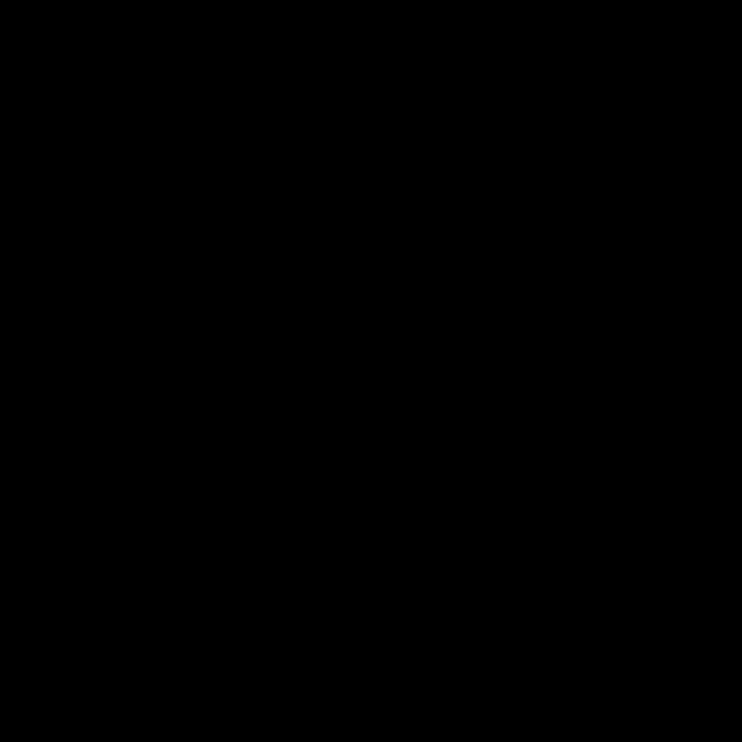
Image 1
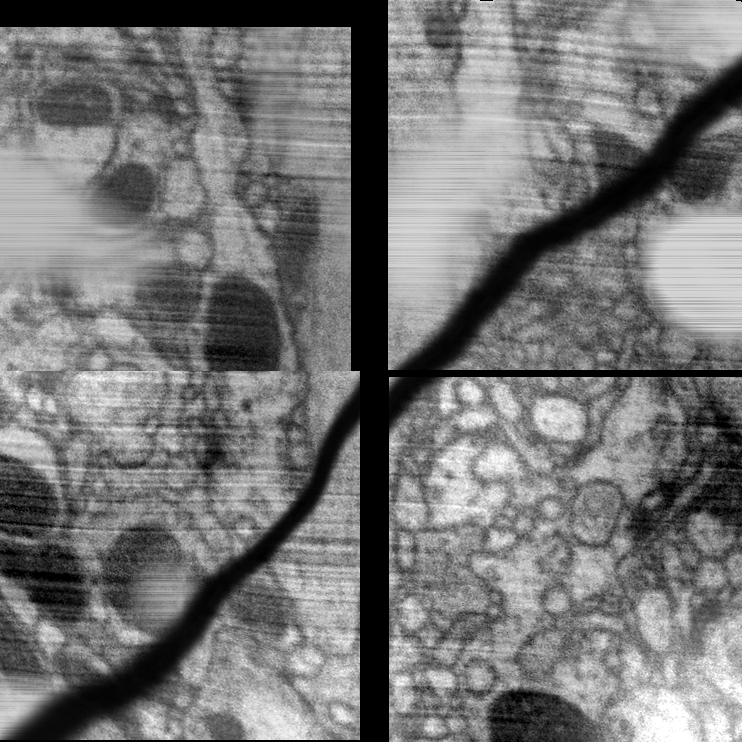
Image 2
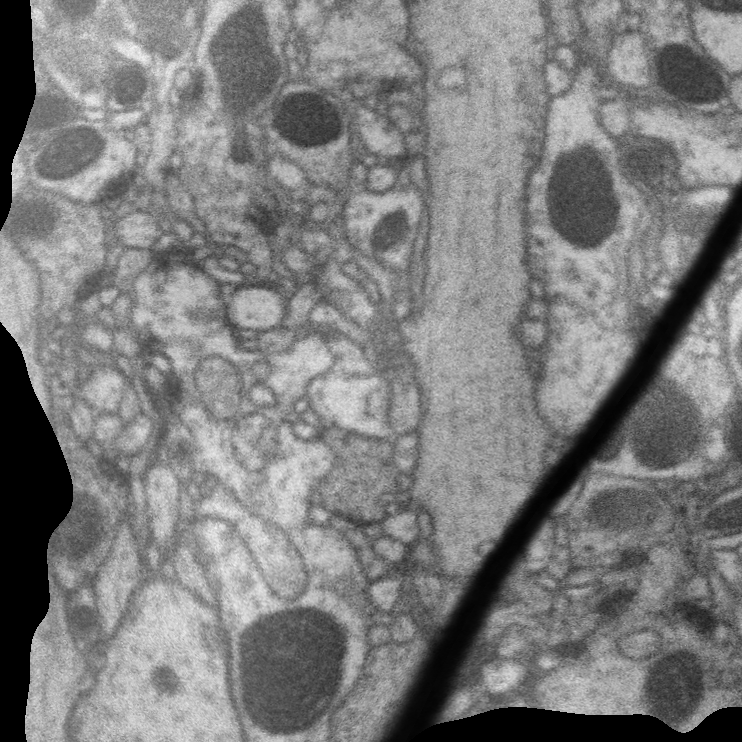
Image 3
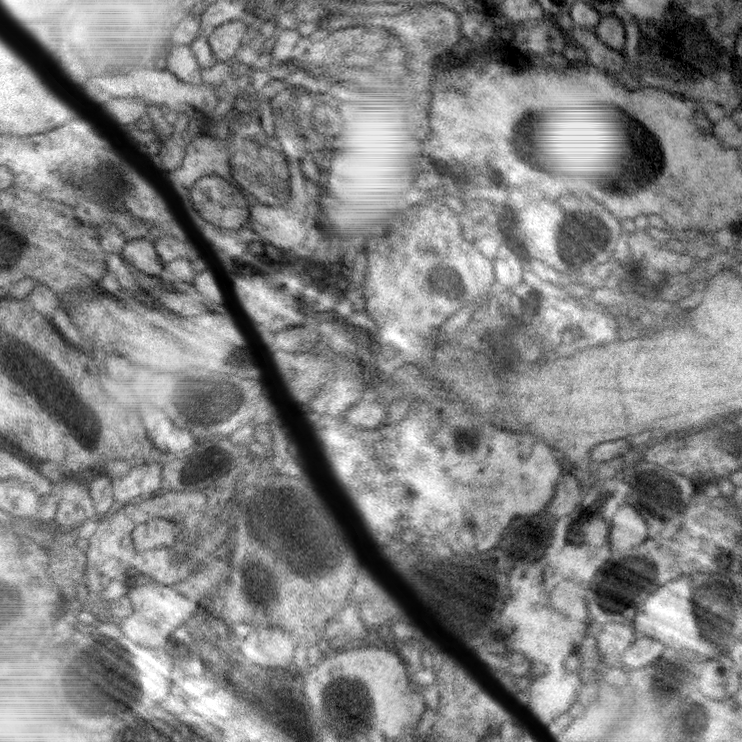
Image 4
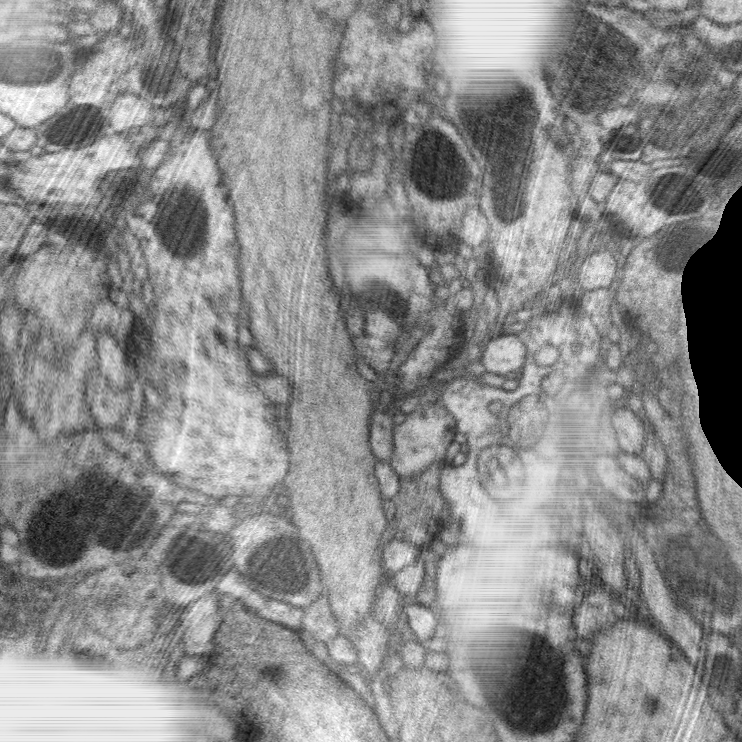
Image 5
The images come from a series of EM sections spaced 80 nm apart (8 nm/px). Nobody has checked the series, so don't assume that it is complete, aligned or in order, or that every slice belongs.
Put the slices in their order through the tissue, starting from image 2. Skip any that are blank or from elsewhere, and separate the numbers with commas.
2, 3, 5, 4

